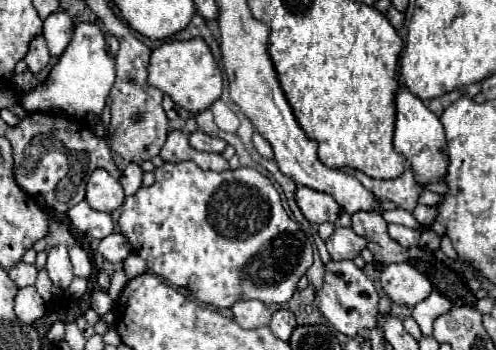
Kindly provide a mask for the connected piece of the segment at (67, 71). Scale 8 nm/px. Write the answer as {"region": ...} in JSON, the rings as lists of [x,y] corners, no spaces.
{"region":[[[83,22],[75,28],[69,48],[61,54],[59,62],[53,66],[47,82],[37,86],[33,92],[21,96],[21,106],[27,112],[53,110],[57,114],[67,114],[73,118],[85,118],[85,114],[101,114],[115,80],[115,58],[109,56],[107,40],[97,24]]]}

